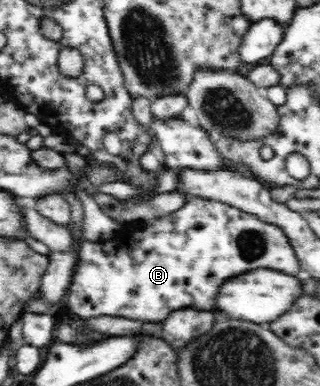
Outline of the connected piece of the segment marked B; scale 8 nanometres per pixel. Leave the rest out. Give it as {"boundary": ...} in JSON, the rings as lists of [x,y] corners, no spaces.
{"boundary":[[[201,196],[189,199],[189,201],[183,203],[178,210],[171,211],[171,213],[167,214],[167,217],[155,217],[155,221],[153,221],[151,225],[145,225],[145,227],[143,227],[143,239],[141,239],[141,241],[135,241],[135,243],[131,245],[131,261],[129,261],[129,247],[123,247],[121,245],[121,249],[108,249],[107,251],[103,251],[99,243],[82,240],[79,242],[77,256],[78,259],[76,260],[75,267],[73,267],[70,287],[67,295],[65,295],[64,307],[68,309],[70,313],[82,319],[96,318],[99,316],[125,316],[127,319],[141,320],[141,322],[163,323],[171,311],[180,310],[183,307],[191,306],[199,311],[213,310],[219,289],[231,279],[231,277],[246,274],[255,268],[275,268],[275,271],[282,271],[285,272],[285,274],[291,274],[297,277],[303,276],[299,260],[291,247],[290,239],[288,239],[282,228],[275,226],[275,223],[263,222],[263,219],[257,218],[255,214],[249,214],[249,212],[239,210],[239,208],[235,208],[235,206],[229,206],[229,204],[217,202],[217,200],[201,198]]]}

